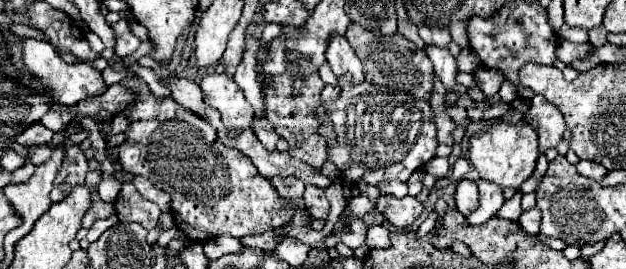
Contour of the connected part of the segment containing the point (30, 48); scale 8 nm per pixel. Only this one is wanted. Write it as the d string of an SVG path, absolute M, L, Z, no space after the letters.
M19 38L21 42L21 48L23 48L23 64L25 68L31 70L31 78L35 78L37 82L41 82L51 98L59 104L65 104L65 106L73 106L89 96L97 96L97 94L103 94L107 88L105 88L105 82L101 78L101 72L93 66L93 62L75 62L75 64L67 64L59 52L45 40L37 40L37 38Z

